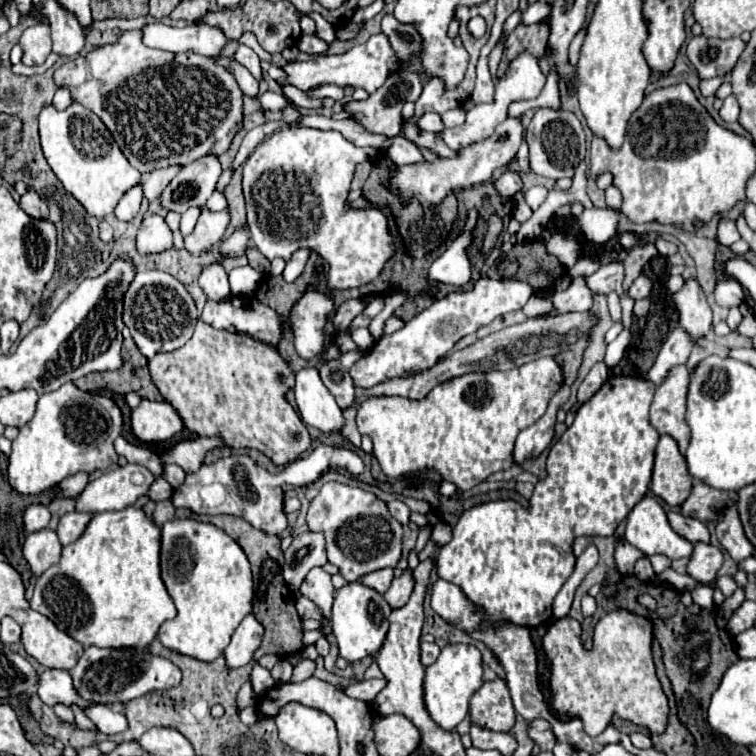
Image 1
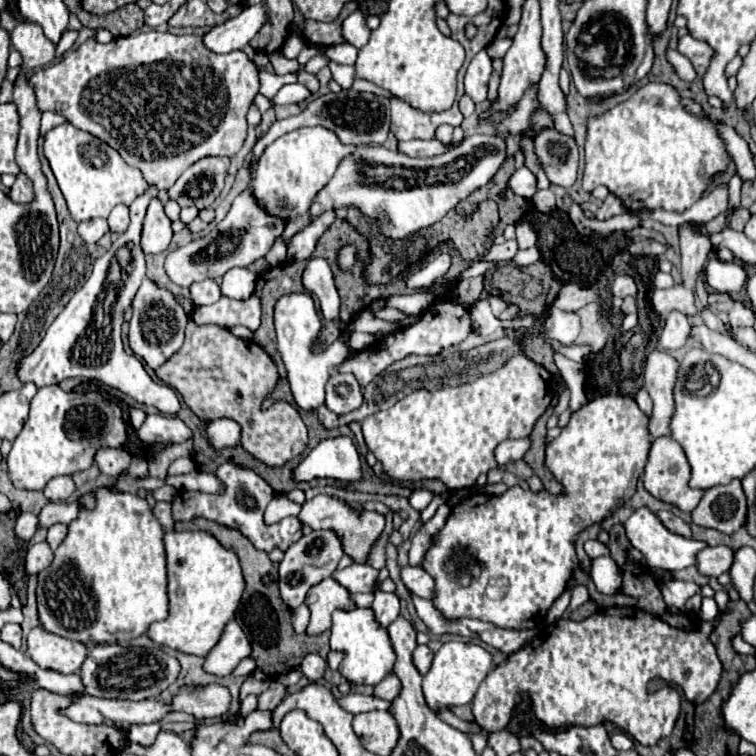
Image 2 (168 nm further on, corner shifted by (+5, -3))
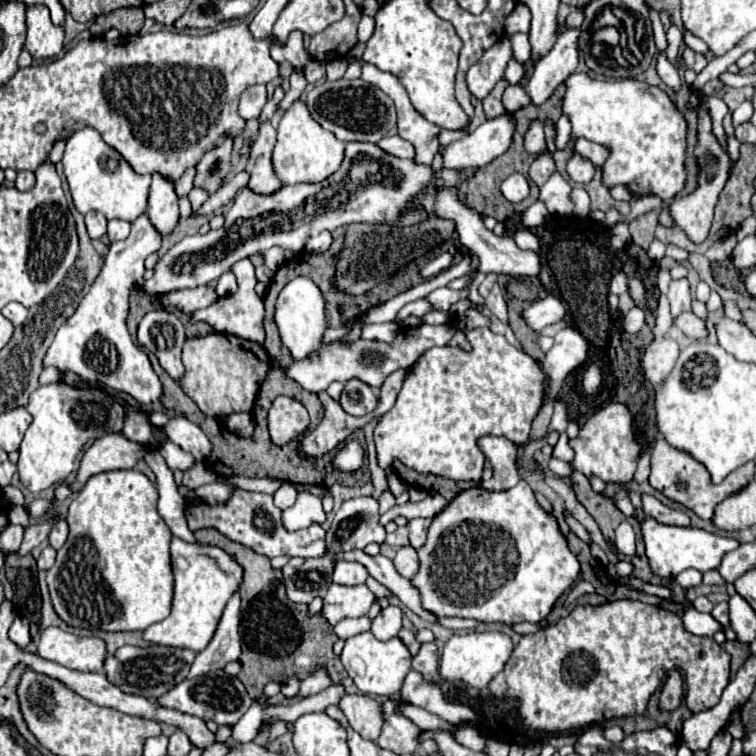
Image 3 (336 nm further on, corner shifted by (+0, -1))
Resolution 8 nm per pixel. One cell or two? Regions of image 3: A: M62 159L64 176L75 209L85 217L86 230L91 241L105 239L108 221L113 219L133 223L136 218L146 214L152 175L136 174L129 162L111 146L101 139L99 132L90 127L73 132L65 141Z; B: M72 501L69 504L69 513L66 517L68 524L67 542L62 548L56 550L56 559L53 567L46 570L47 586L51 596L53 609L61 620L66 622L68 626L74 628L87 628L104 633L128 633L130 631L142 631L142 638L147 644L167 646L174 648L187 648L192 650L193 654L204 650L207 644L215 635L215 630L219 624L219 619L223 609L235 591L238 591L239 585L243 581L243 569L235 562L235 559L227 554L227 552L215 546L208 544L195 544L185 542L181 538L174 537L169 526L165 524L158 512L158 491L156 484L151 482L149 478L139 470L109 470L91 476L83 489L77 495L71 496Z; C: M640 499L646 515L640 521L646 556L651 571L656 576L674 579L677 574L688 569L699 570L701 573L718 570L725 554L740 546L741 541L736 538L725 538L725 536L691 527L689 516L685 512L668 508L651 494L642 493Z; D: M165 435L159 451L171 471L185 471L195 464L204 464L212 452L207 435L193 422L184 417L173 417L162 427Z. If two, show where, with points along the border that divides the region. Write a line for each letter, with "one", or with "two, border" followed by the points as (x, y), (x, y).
A: two, border (83, 214), (89, 210), (96, 210), (102, 213), (108, 220)
B: two, border (173, 536), (169, 542), (173, 579), (170, 610), (165, 617), (151, 623), (142, 631)
C: two, border (646, 516), (653, 517), (660, 523), (689, 526)
D: two, border (164, 438), (170, 439), (179, 445), (196, 463)

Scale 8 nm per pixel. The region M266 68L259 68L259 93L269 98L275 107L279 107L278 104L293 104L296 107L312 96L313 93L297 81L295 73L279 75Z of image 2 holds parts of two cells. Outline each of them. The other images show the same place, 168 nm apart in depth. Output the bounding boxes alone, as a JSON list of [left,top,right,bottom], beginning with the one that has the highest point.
[[259,67,297,101],[271,81,312,107]]

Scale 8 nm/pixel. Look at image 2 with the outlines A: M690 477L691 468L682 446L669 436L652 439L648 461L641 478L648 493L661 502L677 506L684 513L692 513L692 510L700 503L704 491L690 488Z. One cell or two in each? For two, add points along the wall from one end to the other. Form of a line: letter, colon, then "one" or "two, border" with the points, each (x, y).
A: one

